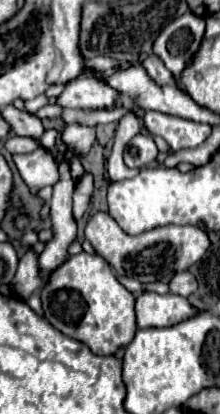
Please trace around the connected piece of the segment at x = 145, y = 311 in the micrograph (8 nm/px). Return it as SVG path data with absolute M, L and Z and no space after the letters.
M144 292L136 298L138 328L174 326L196 314L198 314L198 308L194 308L184 296L178 296L172 292L170 294Z

